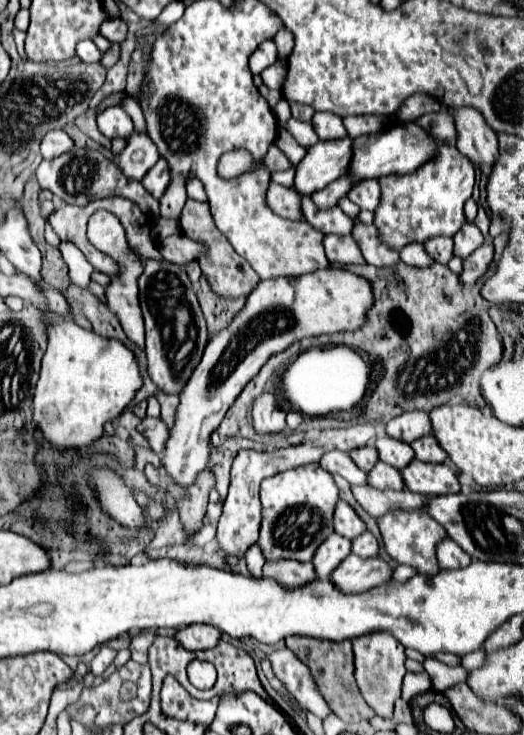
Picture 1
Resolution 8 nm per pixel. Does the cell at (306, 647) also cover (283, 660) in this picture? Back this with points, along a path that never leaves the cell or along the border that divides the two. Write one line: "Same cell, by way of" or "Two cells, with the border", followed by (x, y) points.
Two cells, with the border (286, 648), (293, 651), (310, 669), (314, 677), (314, 684), (317, 684), (321, 695), (329, 704), (332, 712)

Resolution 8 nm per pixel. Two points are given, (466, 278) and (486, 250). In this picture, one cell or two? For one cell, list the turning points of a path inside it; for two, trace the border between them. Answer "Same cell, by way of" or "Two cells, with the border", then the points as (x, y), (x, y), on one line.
Same cell, by way of (474, 274)

